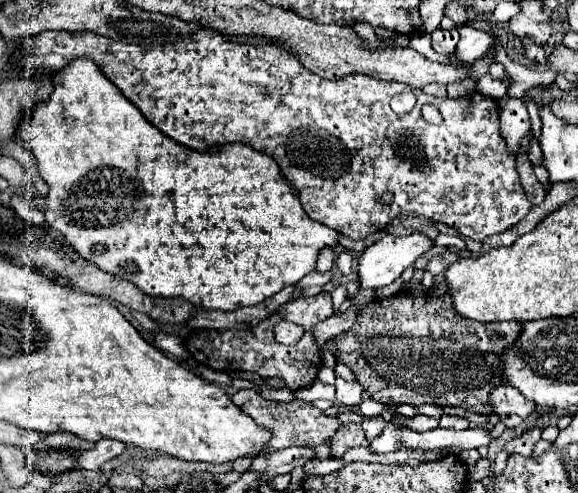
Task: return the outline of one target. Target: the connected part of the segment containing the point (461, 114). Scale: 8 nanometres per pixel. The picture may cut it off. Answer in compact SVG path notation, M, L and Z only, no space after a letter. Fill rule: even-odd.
M198 29L192 37L164 47L126 45L98 37L96 33L44 31L24 39L20 65L24 65L22 71L28 77L36 77L38 73L54 75L76 57L92 59L156 129L180 145L204 153L218 145L238 141L270 155L280 165L284 177L296 187L304 211L314 221L350 239L366 239L402 213L416 213L446 223L464 237L482 241L484 237L514 227L532 209L518 181L516 157L506 149L498 133L498 103L480 93L468 99L438 99L418 91L414 109L400 117L390 109L390 101L400 91L410 89L408 85L378 81L362 73L346 75L340 81L326 81L306 71L306 67L280 45L234 43L222 37L222 33L214 33L214 29ZM426 103L436 103L444 119L442 125L428 125L422 119L420 107ZM402 139L408 143L406 153L400 153ZM386 193L394 197L390 205L380 203L380 197Z

